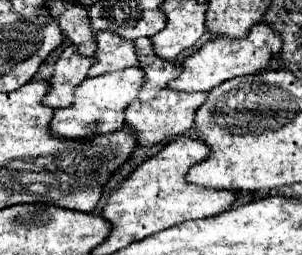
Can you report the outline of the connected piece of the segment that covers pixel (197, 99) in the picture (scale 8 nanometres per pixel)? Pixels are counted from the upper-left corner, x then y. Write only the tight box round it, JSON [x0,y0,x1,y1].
[126,88,206,146]

